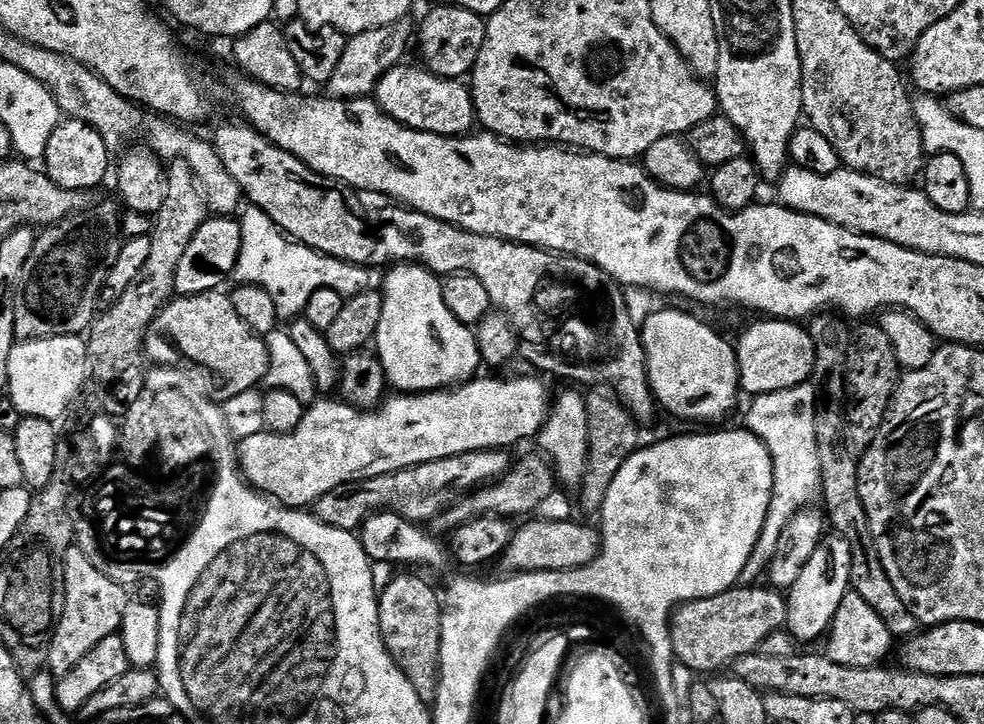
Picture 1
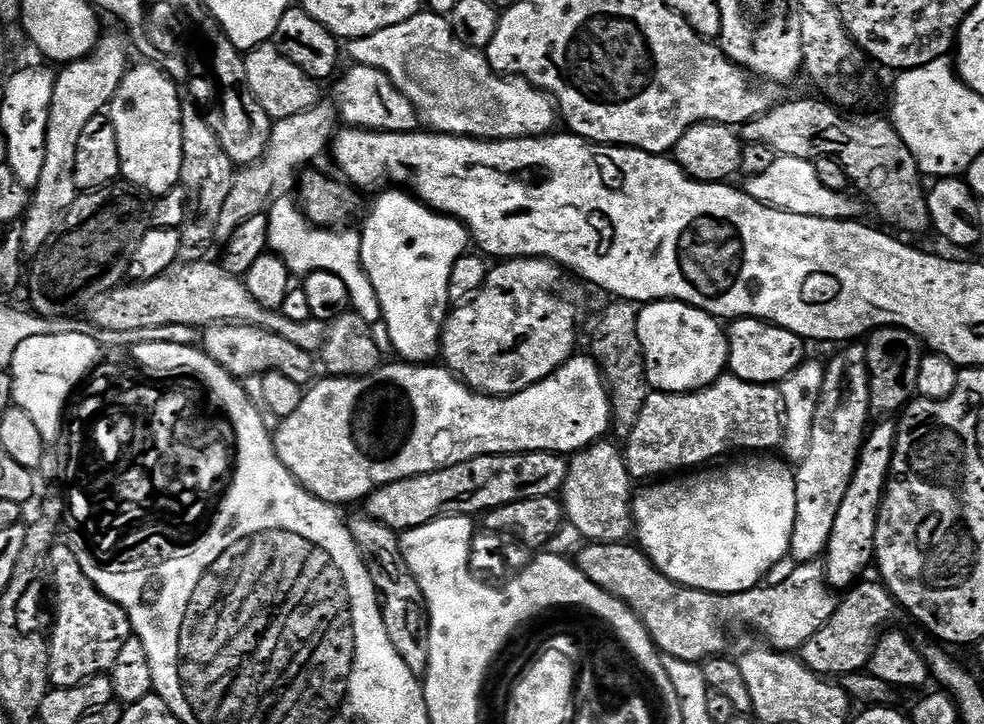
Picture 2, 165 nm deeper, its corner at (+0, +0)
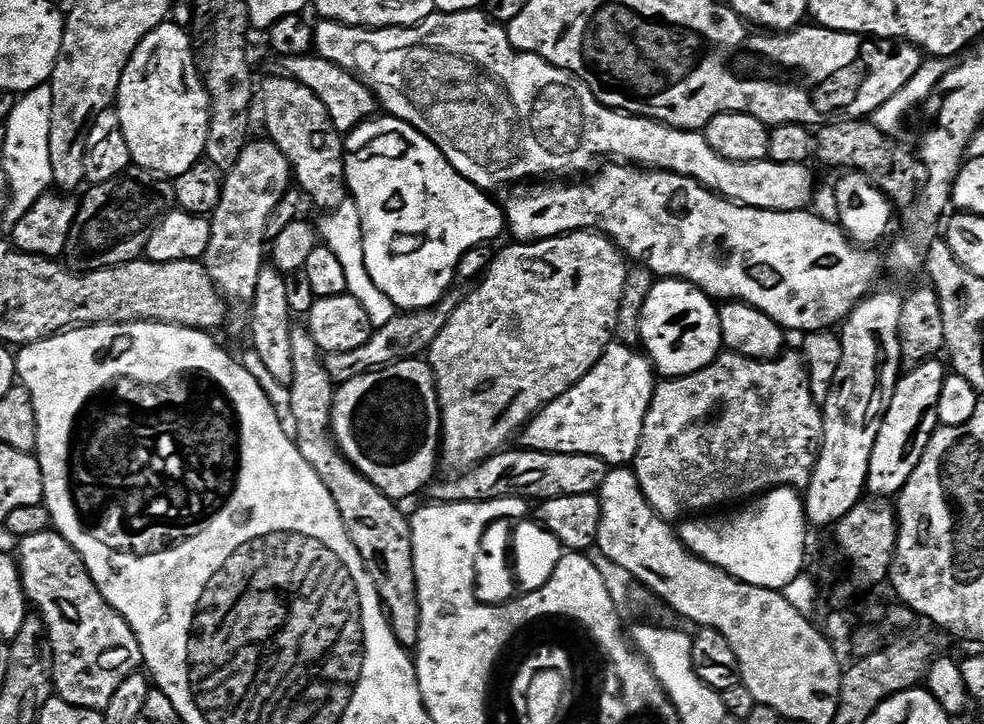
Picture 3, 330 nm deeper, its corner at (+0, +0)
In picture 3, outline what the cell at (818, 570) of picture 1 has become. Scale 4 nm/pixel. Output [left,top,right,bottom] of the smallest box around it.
[866,358,950,497]

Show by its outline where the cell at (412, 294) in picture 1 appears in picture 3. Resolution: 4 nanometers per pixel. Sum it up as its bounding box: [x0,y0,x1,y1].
[344,114,505,312]

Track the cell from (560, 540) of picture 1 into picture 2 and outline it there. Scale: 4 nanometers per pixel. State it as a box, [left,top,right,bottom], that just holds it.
[574,543,838,665]

